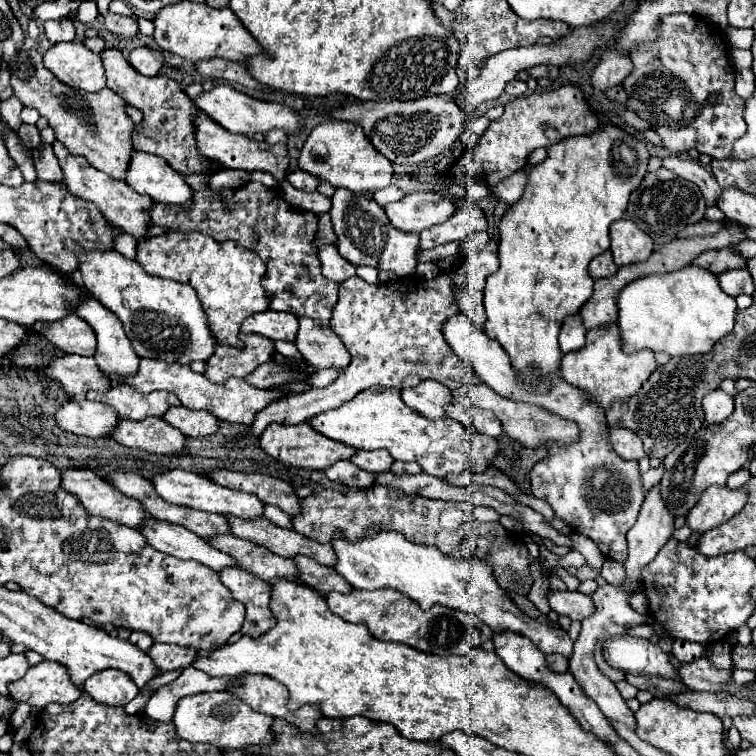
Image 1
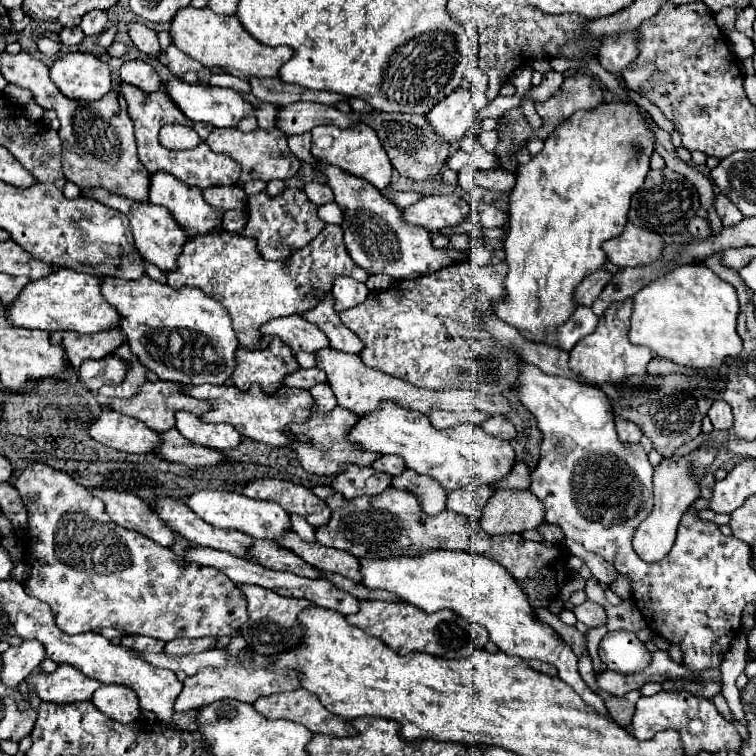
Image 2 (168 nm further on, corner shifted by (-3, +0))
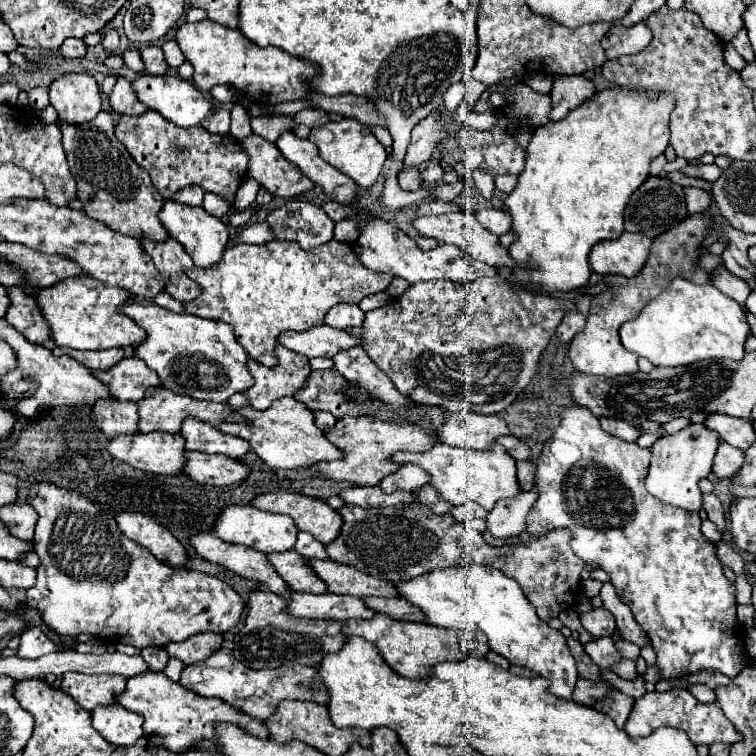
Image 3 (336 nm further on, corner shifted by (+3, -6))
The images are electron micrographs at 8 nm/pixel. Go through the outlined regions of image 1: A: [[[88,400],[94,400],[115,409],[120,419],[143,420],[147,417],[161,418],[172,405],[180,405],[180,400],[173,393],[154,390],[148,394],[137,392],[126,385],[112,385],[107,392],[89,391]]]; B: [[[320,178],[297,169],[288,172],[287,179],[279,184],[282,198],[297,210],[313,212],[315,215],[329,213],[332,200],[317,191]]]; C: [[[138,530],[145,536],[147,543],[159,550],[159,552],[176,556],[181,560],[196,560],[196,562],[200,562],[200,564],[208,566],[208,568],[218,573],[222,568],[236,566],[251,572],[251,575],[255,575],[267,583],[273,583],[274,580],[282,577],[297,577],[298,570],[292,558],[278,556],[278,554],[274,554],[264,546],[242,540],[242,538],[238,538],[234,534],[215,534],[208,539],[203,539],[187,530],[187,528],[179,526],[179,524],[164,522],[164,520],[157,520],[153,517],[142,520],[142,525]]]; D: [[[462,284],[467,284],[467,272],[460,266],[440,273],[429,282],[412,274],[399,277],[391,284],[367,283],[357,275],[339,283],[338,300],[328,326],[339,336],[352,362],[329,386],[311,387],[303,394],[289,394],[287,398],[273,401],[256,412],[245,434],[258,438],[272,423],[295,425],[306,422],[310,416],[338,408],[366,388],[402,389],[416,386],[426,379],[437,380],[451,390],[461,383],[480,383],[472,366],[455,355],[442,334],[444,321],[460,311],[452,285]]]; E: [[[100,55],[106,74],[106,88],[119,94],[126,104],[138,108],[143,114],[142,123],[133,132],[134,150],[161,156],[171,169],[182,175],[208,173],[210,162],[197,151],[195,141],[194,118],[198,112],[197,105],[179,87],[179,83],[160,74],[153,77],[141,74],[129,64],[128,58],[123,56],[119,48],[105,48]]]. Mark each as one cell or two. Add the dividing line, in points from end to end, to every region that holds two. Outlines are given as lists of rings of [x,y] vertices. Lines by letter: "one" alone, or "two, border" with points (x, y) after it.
A: one
B: two, border (285, 179), (303, 191), (316, 191)
C: two, border (208, 539), (217, 549), (226, 553), (236, 565)
D: one
E: one

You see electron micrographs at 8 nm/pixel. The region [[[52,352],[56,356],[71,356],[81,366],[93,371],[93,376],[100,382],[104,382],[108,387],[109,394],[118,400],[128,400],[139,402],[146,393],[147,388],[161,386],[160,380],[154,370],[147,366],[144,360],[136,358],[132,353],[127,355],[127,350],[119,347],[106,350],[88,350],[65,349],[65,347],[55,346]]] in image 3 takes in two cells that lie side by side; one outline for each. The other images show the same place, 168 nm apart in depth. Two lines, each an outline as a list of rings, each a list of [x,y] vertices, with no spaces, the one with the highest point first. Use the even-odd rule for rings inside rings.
[[[55,346],[52,352],[56,356],[71,356],[81,366],[85,366],[85,368],[89,368],[92,371],[111,369],[112,366],[115,366],[120,359],[127,355],[127,350],[119,347],[106,350],[82,351]]]
[[[132,353],[120,359],[111,369],[93,371],[93,376],[106,384],[113,398],[122,401],[139,402],[147,388],[161,386],[156,372]]]

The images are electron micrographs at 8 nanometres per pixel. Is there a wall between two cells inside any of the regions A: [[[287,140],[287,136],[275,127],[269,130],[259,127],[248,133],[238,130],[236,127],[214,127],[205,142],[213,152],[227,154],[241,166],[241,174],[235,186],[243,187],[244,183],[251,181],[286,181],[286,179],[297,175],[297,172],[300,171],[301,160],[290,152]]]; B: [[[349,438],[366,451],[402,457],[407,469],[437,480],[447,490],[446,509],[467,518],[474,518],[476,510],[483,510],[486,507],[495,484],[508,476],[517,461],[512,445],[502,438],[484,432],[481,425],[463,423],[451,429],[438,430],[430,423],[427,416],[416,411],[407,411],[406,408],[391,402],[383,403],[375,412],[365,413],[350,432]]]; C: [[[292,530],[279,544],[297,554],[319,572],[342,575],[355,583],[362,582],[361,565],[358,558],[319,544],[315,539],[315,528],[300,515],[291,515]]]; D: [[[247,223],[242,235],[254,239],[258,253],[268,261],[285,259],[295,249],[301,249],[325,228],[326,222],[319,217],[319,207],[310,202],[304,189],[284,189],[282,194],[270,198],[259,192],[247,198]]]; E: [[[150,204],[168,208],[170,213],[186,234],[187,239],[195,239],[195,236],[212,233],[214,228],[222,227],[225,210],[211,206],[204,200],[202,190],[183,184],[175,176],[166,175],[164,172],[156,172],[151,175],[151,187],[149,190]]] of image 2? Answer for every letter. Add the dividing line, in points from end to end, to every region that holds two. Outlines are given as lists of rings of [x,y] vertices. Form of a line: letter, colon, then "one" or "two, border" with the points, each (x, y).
A: one
B: two, border (492, 489), (489, 486), (466, 486), (447, 492)
C: two, border (292, 530), (306, 541), (316, 540)
D: one
E: one

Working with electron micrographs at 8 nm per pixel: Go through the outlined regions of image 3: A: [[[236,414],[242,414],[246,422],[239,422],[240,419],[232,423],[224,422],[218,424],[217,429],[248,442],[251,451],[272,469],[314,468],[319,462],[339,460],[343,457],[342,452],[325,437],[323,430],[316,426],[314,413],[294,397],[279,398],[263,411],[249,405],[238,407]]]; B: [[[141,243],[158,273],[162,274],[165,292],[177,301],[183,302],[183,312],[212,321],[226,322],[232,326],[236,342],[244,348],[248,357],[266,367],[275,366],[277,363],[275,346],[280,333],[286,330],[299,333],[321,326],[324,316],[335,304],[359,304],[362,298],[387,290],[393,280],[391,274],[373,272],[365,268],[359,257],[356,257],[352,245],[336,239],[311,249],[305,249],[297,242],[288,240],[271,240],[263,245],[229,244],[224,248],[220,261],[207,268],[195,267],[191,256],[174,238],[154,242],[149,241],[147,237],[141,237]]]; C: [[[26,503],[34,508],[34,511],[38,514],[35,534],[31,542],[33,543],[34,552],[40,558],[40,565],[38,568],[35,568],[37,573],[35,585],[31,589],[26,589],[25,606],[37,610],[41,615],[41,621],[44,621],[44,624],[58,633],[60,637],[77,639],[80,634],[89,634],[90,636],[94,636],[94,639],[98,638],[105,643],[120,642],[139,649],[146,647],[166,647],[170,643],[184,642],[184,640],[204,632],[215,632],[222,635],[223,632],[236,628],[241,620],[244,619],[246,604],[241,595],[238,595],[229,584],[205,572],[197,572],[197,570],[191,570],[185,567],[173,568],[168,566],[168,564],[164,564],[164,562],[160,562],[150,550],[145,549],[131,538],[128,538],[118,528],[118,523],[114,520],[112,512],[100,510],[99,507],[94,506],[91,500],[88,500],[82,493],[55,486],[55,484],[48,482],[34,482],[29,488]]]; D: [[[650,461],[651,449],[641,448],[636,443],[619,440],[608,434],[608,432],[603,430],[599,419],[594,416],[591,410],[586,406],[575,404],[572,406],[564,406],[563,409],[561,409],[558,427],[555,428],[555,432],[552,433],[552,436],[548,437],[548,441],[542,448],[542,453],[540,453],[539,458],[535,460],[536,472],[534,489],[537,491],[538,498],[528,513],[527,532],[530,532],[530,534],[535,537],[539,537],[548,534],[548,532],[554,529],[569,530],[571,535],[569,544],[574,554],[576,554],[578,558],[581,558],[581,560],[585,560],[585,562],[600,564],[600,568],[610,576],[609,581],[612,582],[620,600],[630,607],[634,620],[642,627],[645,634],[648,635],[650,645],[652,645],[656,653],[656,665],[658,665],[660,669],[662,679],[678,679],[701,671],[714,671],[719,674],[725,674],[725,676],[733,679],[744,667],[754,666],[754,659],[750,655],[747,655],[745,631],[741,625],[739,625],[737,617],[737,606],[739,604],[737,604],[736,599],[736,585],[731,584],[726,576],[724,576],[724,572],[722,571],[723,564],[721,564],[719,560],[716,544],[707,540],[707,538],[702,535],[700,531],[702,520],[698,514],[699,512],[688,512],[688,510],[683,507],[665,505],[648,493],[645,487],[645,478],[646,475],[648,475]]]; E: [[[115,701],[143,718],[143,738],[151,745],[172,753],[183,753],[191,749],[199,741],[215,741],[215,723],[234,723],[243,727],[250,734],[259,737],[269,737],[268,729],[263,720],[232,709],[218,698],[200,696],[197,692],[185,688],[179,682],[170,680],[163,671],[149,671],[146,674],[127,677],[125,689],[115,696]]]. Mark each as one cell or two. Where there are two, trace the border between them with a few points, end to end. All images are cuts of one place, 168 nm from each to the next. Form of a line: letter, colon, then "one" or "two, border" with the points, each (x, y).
A: one
B: two, border (194, 267), (189, 268), (186, 274), (199, 287), (200, 292), (191, 300), (183, 303)
C: one
D: one
E: one

